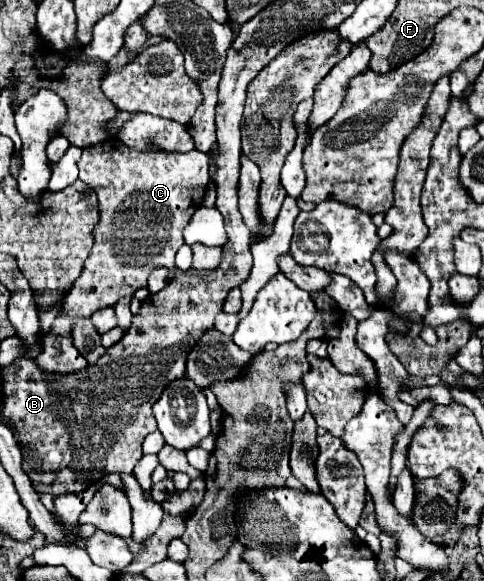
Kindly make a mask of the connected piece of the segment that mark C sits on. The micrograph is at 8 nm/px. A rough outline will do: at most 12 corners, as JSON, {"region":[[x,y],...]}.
{"region":[[83,148],[97,250],[35,358],[77,372],[71,325],[175,278],[183,226],[203,204],[209,156]]}

